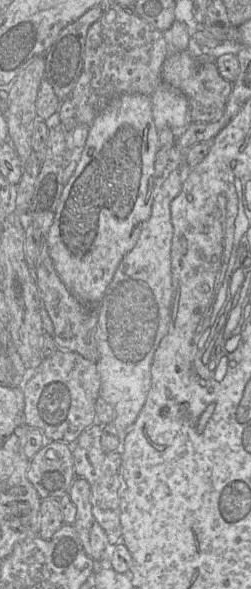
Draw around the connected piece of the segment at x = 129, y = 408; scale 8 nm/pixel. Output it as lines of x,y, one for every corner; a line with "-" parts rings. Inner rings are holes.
179,167
164,180
153,199
150,217
145,222
135,246
121,260
98,306
96,343
99,359
96,362
96,367
100,376
99,396
114,408
115,418
112,424
122,434
133,425
146,402
151,387
151,364
154,354
162,338
166,335
171,321
173,225
170,206
174,198
181,192
183,182
190,169
190,167

